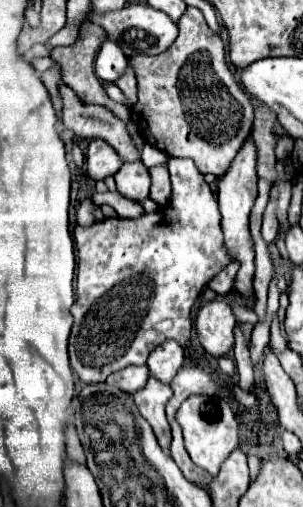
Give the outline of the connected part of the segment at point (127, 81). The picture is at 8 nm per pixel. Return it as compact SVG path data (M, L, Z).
M128 69L118 81L116 85L120 87L120 91L124 93L124 105L130 109L134 105L134 99L136 99L136 77L132 73L132 69Z

